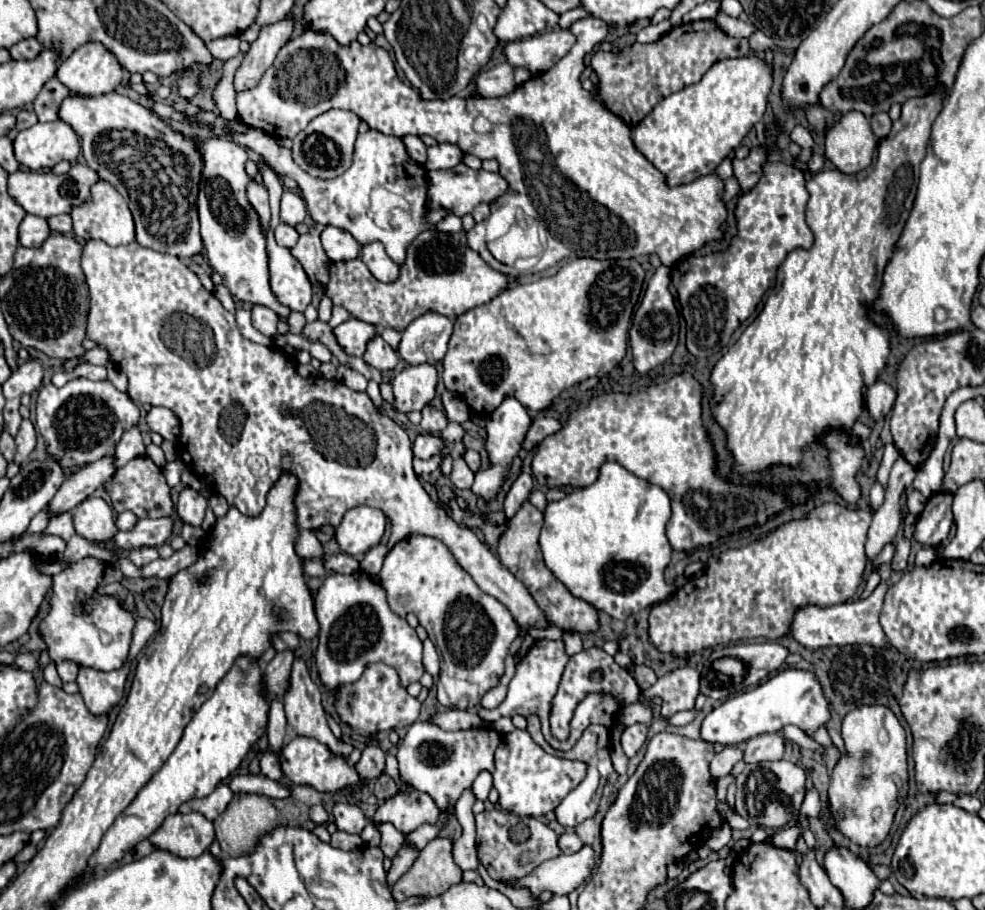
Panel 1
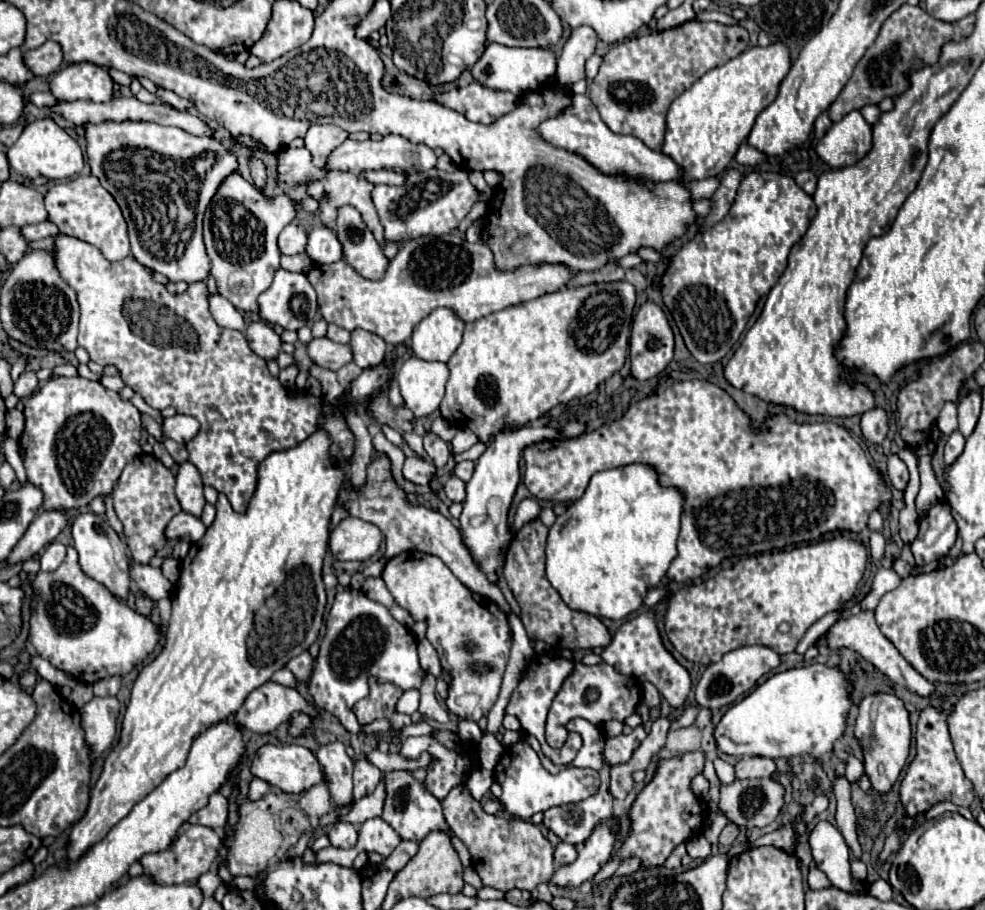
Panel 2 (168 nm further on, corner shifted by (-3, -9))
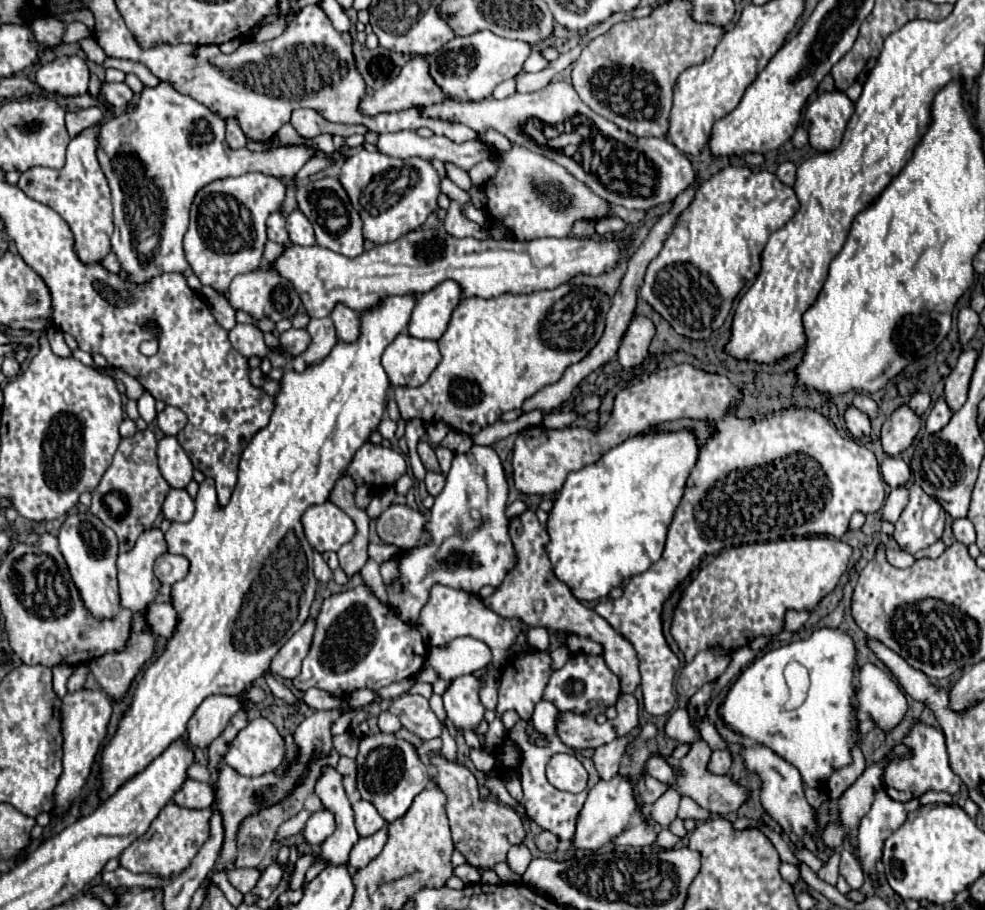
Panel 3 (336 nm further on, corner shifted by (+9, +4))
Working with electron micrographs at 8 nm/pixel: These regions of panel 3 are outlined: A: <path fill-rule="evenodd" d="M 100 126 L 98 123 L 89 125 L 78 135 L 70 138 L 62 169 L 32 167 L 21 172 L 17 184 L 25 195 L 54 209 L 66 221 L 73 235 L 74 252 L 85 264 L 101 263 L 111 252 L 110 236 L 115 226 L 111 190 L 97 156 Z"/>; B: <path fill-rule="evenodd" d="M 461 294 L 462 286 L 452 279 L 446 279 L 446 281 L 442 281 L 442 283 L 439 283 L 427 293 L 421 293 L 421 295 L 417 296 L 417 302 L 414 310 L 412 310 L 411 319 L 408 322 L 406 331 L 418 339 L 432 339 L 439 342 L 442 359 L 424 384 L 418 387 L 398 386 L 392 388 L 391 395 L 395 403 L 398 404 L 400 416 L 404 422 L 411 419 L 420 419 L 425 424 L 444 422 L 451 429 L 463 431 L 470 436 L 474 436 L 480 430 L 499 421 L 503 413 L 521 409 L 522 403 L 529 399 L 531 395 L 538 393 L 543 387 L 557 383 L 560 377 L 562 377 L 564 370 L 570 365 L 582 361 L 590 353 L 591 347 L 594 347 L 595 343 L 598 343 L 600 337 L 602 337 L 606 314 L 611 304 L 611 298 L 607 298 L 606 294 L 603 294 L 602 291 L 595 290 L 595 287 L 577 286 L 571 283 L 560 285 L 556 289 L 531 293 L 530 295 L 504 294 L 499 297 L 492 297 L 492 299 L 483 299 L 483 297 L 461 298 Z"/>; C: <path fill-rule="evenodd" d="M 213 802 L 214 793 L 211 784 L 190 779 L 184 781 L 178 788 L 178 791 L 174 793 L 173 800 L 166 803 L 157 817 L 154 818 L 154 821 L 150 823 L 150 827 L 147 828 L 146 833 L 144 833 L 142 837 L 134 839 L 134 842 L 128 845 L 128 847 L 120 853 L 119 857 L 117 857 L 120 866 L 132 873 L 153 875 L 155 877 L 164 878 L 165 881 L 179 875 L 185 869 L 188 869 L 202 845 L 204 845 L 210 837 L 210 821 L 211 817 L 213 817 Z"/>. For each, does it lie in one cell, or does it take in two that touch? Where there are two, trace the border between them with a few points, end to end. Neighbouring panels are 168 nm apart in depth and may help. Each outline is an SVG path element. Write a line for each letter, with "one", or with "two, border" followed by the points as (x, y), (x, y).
A: one
B: two, border (461, 298), (453, 308), (445, 331), (438, 339), (439, 341)
C: two, border (173, 799), (176, 803), (188, 808), (212, 808)

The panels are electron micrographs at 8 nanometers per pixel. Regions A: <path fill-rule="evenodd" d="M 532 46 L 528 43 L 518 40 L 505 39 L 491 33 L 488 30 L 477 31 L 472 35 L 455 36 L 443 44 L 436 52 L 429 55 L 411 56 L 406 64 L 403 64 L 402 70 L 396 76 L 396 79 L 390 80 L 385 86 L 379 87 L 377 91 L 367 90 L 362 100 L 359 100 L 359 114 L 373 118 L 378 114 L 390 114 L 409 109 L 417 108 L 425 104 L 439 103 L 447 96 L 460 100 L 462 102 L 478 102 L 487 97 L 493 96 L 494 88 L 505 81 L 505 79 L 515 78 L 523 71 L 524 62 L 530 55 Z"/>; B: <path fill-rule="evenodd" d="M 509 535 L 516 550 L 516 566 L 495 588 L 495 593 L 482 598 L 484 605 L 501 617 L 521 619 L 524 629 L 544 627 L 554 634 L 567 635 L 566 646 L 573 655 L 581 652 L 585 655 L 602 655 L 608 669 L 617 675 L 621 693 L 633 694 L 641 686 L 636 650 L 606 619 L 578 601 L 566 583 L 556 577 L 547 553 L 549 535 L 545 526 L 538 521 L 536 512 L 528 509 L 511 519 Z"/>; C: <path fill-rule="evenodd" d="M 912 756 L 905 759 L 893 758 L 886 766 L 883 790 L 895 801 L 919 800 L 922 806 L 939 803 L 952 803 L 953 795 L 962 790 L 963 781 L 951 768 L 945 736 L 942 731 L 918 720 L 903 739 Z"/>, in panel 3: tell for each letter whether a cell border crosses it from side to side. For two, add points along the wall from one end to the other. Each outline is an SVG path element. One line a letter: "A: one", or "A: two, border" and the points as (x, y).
A: two, border (424, 57), (430, 78), (446, 96)
B: two, border (567, 636), (576, 634), (591, 638), (602, 647), (602, 654)
C: two, border (952, 796), (948, 792), (928, 790), (919, 799)

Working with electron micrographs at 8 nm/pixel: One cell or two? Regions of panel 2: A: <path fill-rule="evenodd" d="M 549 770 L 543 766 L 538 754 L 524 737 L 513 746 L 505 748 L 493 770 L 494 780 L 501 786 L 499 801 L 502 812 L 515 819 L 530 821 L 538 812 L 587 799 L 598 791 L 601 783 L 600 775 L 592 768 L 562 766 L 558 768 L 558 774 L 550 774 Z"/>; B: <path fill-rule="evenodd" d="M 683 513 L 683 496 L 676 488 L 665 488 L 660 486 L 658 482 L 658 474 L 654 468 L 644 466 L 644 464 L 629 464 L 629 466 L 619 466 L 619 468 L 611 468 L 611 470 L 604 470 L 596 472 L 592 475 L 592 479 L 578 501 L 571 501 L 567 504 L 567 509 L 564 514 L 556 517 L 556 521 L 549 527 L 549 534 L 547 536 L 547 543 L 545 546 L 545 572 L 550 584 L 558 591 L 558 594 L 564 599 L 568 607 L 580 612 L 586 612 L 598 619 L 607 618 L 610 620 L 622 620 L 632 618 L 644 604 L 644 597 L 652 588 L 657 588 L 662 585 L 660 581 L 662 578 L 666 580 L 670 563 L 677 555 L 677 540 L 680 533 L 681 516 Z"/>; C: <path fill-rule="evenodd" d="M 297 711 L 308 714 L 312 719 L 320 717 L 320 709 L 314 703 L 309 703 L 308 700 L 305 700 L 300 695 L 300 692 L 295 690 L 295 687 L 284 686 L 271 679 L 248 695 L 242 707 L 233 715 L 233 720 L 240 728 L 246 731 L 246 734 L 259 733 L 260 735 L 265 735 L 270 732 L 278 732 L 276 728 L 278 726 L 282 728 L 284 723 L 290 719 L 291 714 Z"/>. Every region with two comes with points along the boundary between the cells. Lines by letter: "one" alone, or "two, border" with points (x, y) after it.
A: one
B: one
C: one

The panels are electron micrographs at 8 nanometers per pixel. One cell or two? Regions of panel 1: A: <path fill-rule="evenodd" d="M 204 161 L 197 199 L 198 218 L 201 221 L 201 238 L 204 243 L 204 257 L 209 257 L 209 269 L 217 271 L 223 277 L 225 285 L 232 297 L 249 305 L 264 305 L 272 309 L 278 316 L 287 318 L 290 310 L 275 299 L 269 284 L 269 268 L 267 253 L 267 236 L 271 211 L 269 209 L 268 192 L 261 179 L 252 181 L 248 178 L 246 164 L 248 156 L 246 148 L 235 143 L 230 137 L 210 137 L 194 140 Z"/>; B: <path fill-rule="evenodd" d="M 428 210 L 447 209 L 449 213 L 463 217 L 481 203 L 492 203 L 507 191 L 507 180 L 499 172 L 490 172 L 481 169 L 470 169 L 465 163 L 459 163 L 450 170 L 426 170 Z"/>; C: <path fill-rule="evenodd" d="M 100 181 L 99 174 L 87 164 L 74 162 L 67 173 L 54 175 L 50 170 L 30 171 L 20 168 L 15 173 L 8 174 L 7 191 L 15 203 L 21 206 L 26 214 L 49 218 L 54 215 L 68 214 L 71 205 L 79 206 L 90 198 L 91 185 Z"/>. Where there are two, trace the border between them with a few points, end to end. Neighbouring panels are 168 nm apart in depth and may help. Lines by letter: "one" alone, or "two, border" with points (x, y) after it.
A: two, border (249, 179), (245, 185), (246, 197), (258, 215), (259, 225), (265, 232)
B: one
C: one

